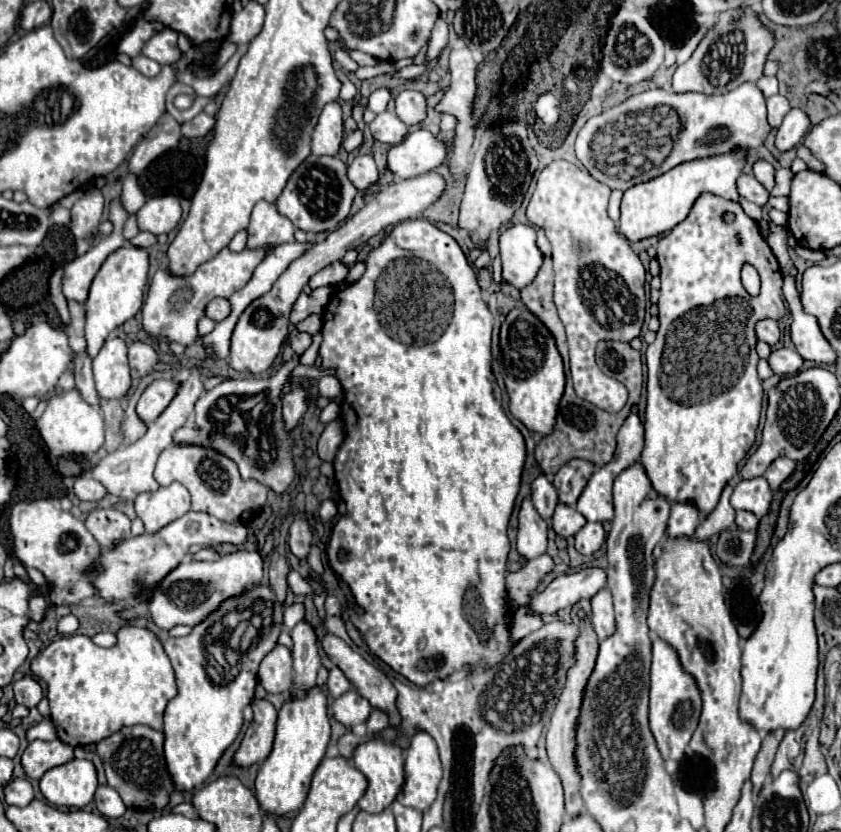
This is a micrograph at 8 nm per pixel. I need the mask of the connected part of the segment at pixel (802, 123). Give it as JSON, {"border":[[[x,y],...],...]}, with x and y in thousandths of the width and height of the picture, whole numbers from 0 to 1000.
{"border":[[[950,129],[941,131],[933,138],[933,143],[931,143],[931,148],[929,148],[926,157],[924,157],[922,172],[924,172],[926,181],[936,181],[936,179],[950,174],[952,167],[957,165],[957,160],[960,160],[962,150],[964,150],[962,138],[955,131],[950,131]]]}

